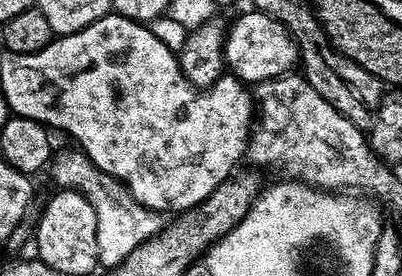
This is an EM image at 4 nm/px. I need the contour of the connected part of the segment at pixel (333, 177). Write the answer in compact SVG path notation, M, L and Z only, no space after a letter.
M291 72L279 78L264 80L253 87L252 97L256 103L256 125L251 129L250 142L246 145L247 163L259 166L254 167L259 171L275 170L283 179L304 182L307 186L376 195L374 193L378 186L372 179L358 178L357 162L368 154L367 135L359 126L352 124L352 120L340 116L340 112L336 112L336 108L332 108L332 104L328 104L328 100L324 100L324 96L320 96L312 84L308 84L305 76Z

